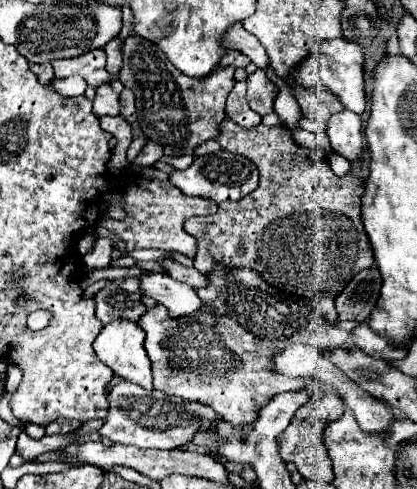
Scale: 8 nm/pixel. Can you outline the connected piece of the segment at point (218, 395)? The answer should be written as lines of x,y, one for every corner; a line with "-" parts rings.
215,266
213,272
209,274
209,286
199,288
197,294
201,294
201,300
207,306
215,306
221,318
215,320
215,316
207,316
197,320
171,320
165,306
157,304
155,308
149,308
139,320
139,326
147,334
145,350
153,362
153,386
155,390
161,390
171,396
207,404
233,426
255,422
257,412
263,408
263,404
267,404
277,394
295,392
307,386
309,380
287,378
283,374
273,372
269,362
279,350
295,342
327,344
327,346
339,344
349,334
349,332
337,332
337,330
327,332
325,326
331,326
331,324
311,314
309,300
271,288
255,270
225,270
223,266

